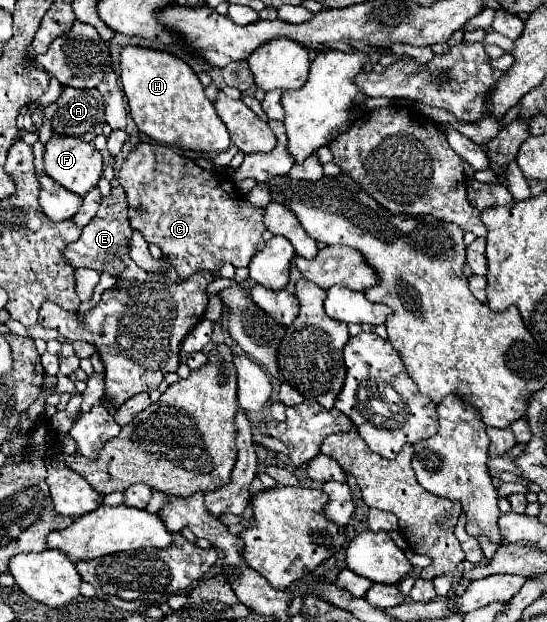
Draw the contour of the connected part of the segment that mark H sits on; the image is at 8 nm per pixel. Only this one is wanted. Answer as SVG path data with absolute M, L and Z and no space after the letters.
M124 46L120 54L120 78L128 98L130 116L146 136L192 152L218 154L228 150L230 134L220 122L214 104L206 98L202 82L184 60L162 50Z

